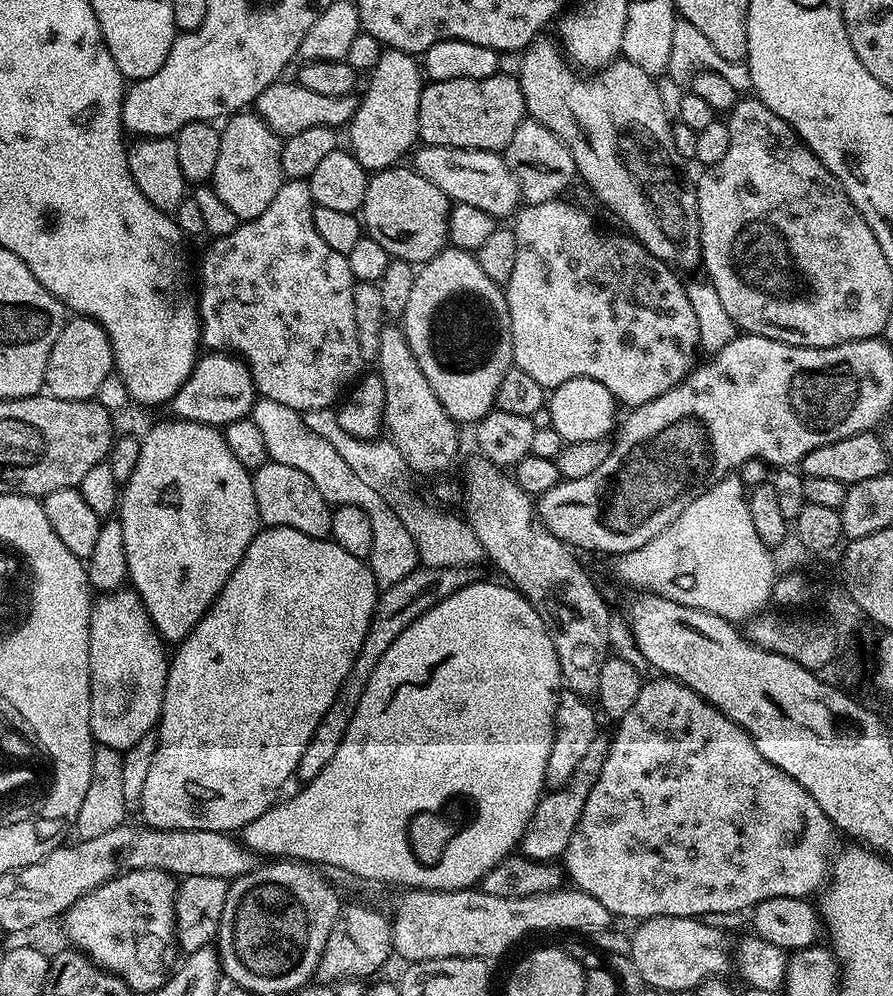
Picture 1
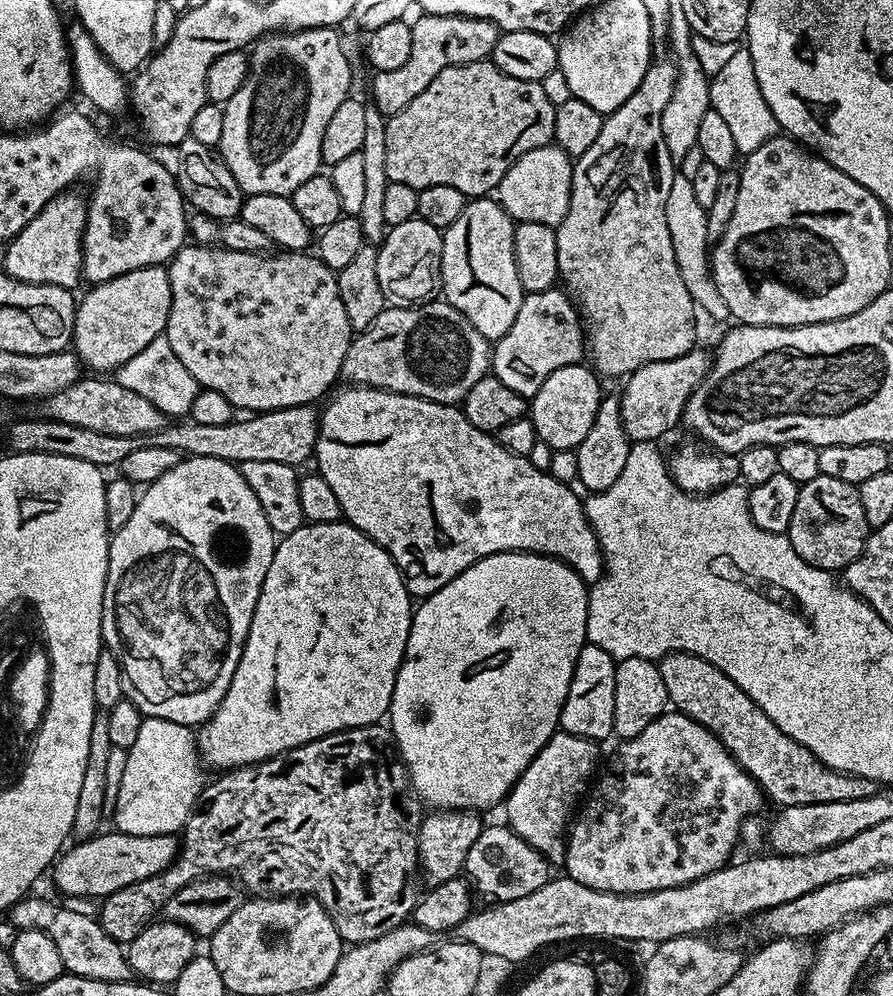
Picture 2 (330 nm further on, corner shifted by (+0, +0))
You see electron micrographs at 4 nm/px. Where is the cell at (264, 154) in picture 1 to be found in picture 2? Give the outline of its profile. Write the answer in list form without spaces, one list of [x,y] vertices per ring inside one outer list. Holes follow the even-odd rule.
[[[297,28],[295,30],[285,30],[282,32],[269,32],[266,36],[261,36],[254,45],[254,51],[260,56],[253,55],[250,60],[251,75],[245,80],[244,85],[236,91],[234,98],[230,98],[228,103],[223,105],[224,117],[222,118],[222,138],[218,145],[218,155],[223,160],[225,166],[234,174],[234,182],[247,195],[254,194],[278,194],[279,196],[291,196],[306,178],[317,175],[322,168],[322,134],[326,134],[326,125],[330,122],[334,110],[342,106],[342,102],[349,99],[352,88],[352,64],[348,61],[348,56],[344,53],[344,44],[340,41],[339,31],[336,28]],[[279,52],[296,52],[296,60],[289,64],[284,64],[284,60],[279,56]]]

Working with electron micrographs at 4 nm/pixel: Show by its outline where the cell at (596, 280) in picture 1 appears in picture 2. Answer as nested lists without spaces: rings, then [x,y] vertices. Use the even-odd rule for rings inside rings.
[[[555,287],[525,295],[514,326],[506,330],[501,340],[495,341],[490,372],[500,379],[502,386],[514,390],[514,394],[531,398],[538,394],[542,382],[546,382],[554,370],[581,363],[585,356],[586,333],[580,314],[567,291]]]

